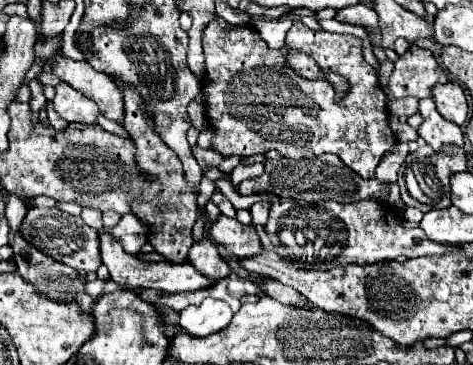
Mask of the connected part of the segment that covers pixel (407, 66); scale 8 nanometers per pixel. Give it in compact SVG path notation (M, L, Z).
M411 45L393 67L389 77L389 89L393 99L403 99L413 95L417 99L431 97L431 89L437 83L449 81L443 67L437 63L429 49L421 49Z

